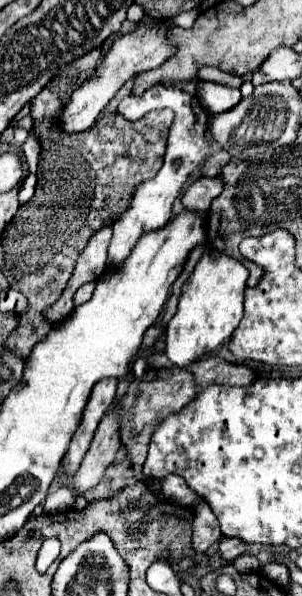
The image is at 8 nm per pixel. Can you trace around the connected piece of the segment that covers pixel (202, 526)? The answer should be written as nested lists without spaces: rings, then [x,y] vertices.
[[[201,502],[195,508],[195,520],[193,520],[193,538],[191,538],[193,558],[195,554],[201,554],[209,546],[213,546],[219,538],[221,538],[221,530],[217,516],[211,512],[211,506],[207,502]]]

